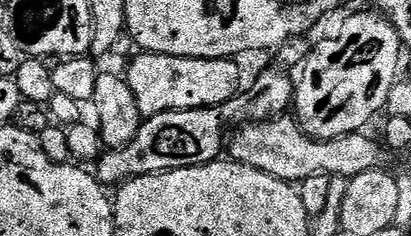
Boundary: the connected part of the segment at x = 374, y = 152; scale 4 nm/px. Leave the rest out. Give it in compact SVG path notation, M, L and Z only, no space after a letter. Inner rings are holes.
M288 114L267 122L242 124L235 131L233 136L231 133L230 143L226 148L227 155L231 159L237 164L245 164L279 180L286 180L293 186L299 185L301 180L315 176L351 178L363 172L385 167L385 149L379 139L376 141L364 136L368 134L353 134L339 136L333 140L316 140L312 136L307 136L300 129L299 123Z

